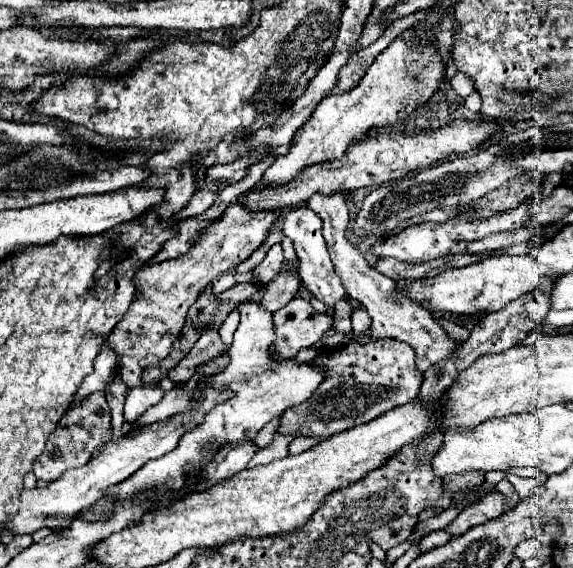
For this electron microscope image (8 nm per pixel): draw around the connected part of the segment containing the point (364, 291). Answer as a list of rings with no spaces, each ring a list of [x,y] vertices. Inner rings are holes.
[[[338,192],[338,196],[312,196],[312,200],[308,202],[308,208],[312,208],[324,222],[324,238],[328,242],[328,252],[330,252],[334,270],[342,280],[342,286],[362,306],[368,306],[368,314],[372,318],[370,334],[376,340],[380,340],[380,338],[398,338],[398,340],[410,344],[416,352],[416,366],[422,372],[426,372],[432,364],[450,358],[460,348],[460,344],[454,342],[446,334],[446,330],[432,318],[432,314],[428,310],[424,310],[422,306],[406,300],[406,296],[402,296],[396,290],[396,282],[392,282],[388,276],[376,272],[366,262],[362,252],[356,250],[356,246],[346,238],[346,228],[348,228],[350,218],[348,218],[348,208],[346,208],[346,202],[344,202],[344,194]]]

